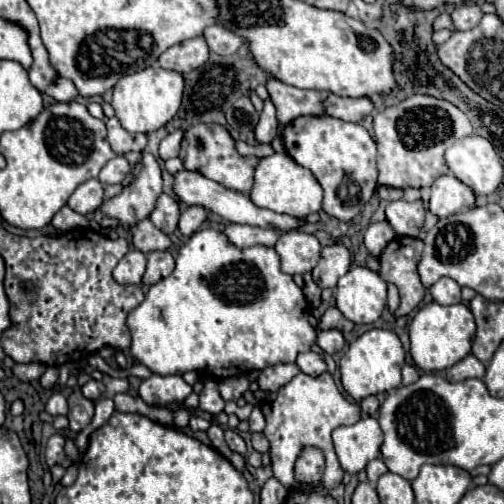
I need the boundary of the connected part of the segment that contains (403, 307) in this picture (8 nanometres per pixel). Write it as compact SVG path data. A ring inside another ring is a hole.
M397 236L387 244L387 248L379 256L381 278L399 288L401 304L395 316L407 316L413 308L419 306L419 302L427 292L417 274L417 262L421 258L421 252L423 240Z

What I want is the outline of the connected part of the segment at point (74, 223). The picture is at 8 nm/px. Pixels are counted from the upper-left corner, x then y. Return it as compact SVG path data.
M63 206L51 220L51 226L59 232L65 232L65 230L71 230L71 228L85 228L89 226L89 220L79 214L79 212L73 212L69 206Z

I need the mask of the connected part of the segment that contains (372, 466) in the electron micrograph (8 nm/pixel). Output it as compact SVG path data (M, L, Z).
M375 458L375 460L371 460L369 464L367 464L367 478L369 478L369 482L371 484L375 484L377 482L377 478L381 476L381 474L385 474L387 472L387 466L383 464L383 460L381 458Z

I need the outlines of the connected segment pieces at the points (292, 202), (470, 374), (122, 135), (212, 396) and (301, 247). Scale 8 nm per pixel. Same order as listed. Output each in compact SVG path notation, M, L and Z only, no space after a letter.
M273 154L269 158L261 158L261 162L255 170L255 184L253 184L253 190L249 196L261 208L291 214L295 218L305 218L313 212L321 210L323 190L321 190L317 178L307 168L295 164L295 160L291 160L291 156Z
M467 354L463 360L447 368L447 380L461 382L467 378L483 378L485 376L485 364L477 360L473 354Z
M109 118L107 120L107 140L111 144L111 148L119 154L135 150L135 152L143 152L143 148L147 146L147 136L145 134L133 134L127 132L117 118Z
M207 380L203 392L199 394L199 408L209 412L209 414L219 414L223 410L223 406L225 406L225 402L223 402L223 398L219 394L217 382L215 380Z
M291 230L279 236L275 250L281 258L281 268L287 274L305 274L315 268L319 262L321 244L313 234Z

